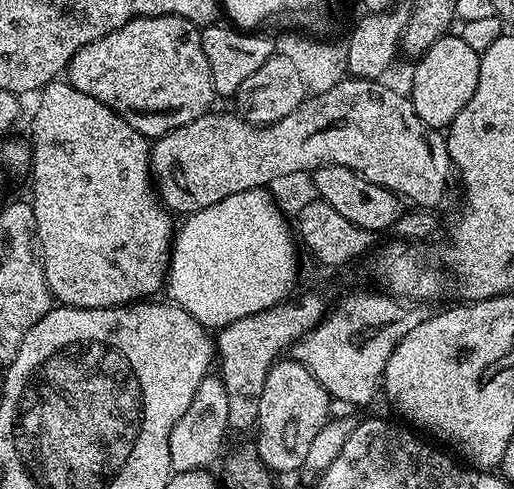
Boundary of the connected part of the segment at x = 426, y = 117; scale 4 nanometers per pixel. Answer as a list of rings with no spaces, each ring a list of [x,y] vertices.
[[[447,34],[437,40],[428,51],[417,57],[414,77],[410,80],[408,95],[416,114],[420,114],[420,122],[429,128],[449,129],[451,122],[468,106],[472,94],[476,94],[476,82],[480,78],[479,49],[473,48],[466,40],[455,34]]]

